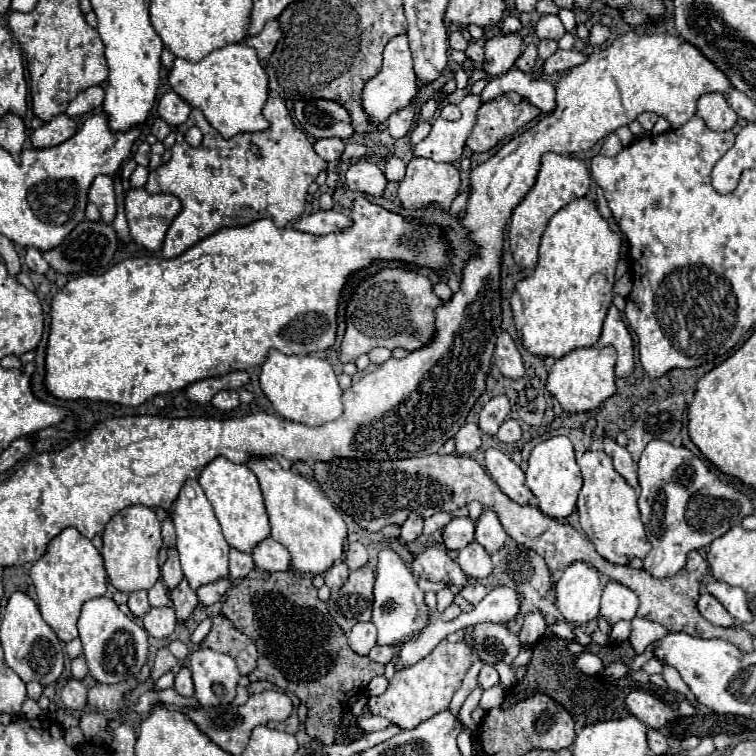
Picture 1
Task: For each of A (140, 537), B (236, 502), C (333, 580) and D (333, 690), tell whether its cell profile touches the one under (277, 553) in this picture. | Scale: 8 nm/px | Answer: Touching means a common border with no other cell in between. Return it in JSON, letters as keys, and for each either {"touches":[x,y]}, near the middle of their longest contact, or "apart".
{"A":"apart","B":{"touches":[259,543]},"C":"apart","D":{"touches":[281,571]}}

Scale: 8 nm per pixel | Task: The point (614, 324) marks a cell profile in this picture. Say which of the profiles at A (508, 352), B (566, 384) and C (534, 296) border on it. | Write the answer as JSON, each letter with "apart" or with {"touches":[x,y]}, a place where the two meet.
{"A":"apart","B":{"touches":[616,357]},"C":{"touches":[603,323]}}

